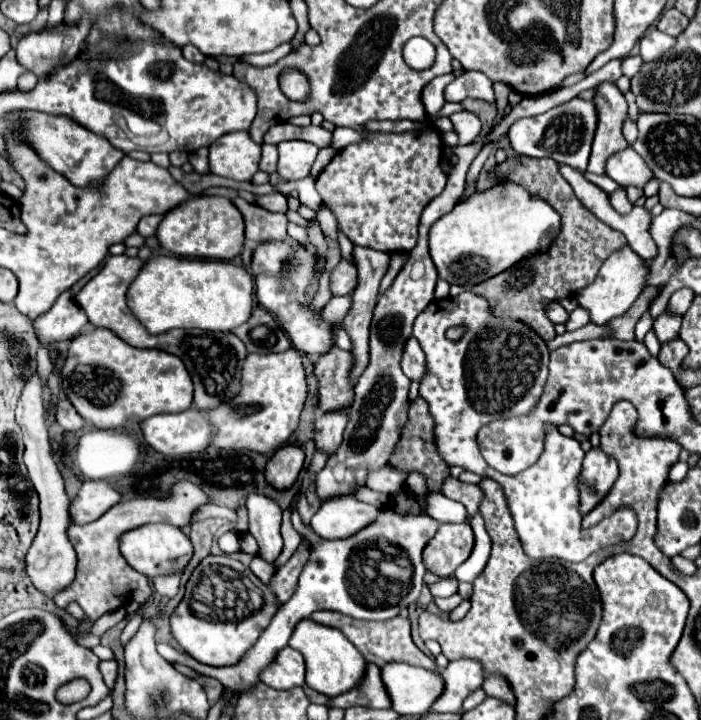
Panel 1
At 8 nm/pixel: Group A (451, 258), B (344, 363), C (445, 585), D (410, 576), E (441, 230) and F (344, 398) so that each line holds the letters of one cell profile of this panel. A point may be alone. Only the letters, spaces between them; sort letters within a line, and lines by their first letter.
A E
B F
C
D

